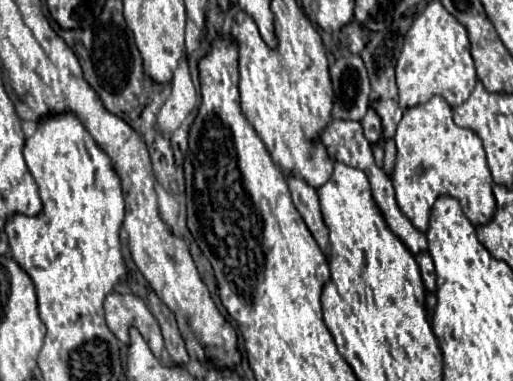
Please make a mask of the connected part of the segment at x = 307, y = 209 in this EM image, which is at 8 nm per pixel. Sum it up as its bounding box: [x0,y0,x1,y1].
[287,177,327,255]

